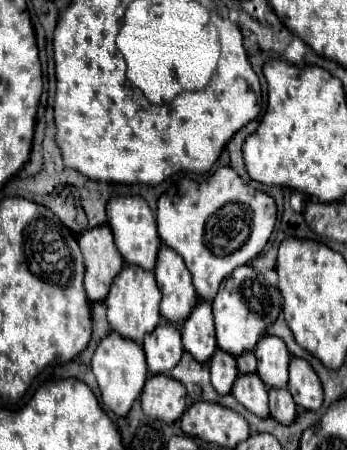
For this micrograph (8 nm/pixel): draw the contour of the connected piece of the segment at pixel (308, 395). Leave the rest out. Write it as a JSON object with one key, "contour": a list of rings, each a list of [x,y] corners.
{"contour":[[[292,359],[290,361],[290,381],[288,381],[288,391],[292,393],[296,405],[308,411],[318,411],[324,401],[322,385],[314,369],[310,367],[308,361],[304,359]]]}

